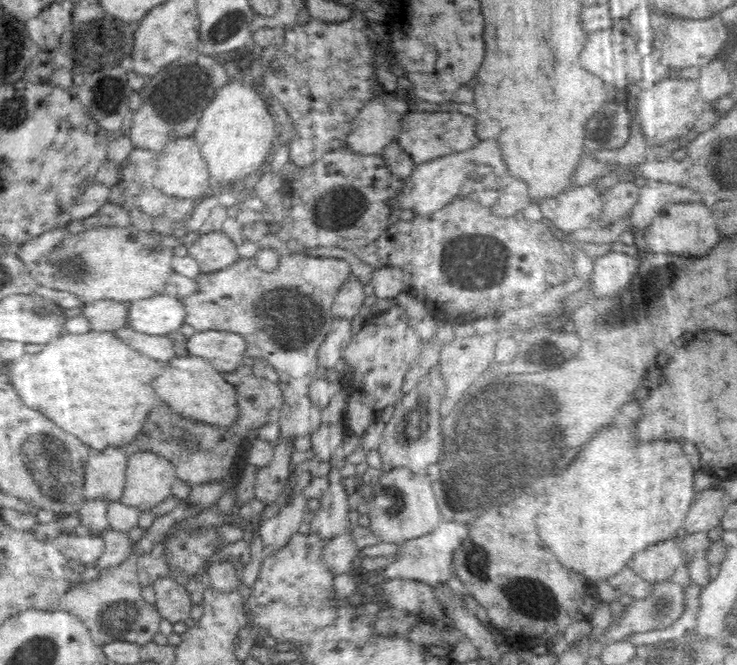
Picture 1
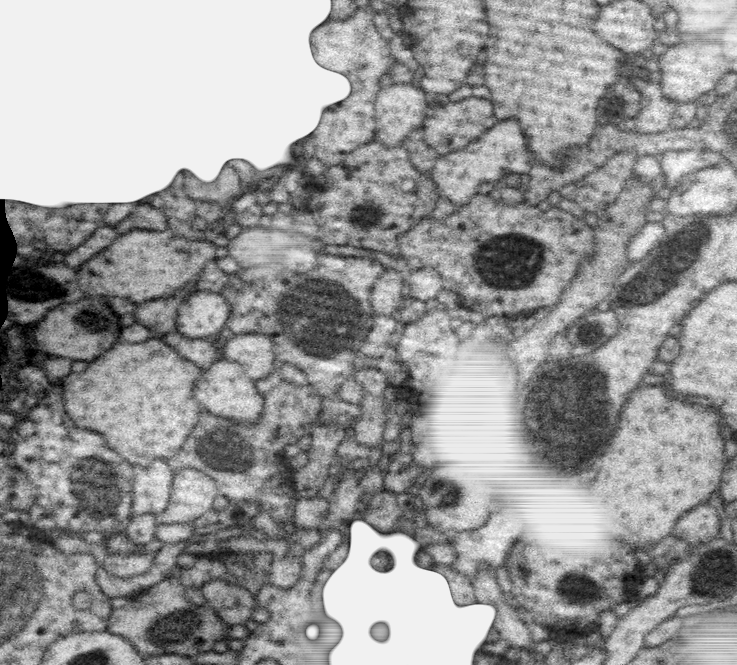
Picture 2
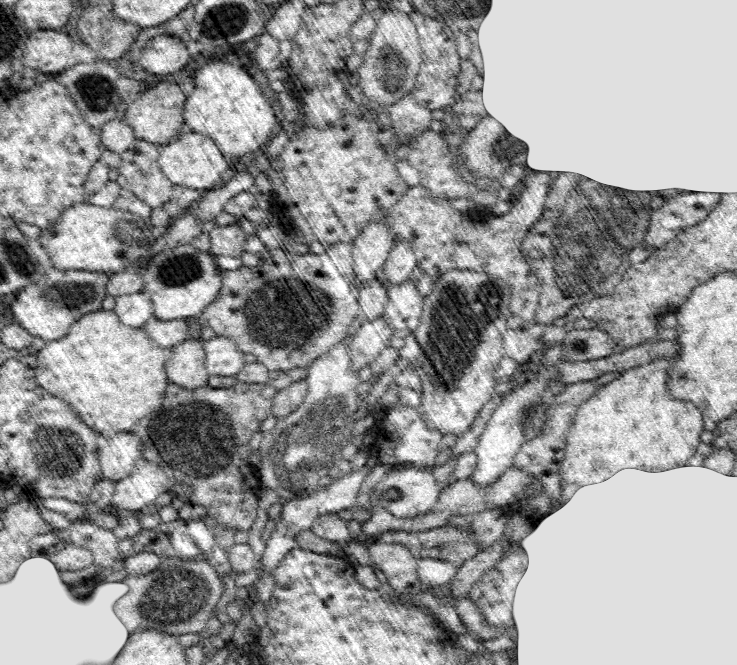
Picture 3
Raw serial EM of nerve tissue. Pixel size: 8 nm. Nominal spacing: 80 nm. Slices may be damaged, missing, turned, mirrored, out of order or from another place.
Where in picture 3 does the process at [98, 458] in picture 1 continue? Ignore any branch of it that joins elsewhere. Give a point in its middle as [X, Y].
[117, 458]

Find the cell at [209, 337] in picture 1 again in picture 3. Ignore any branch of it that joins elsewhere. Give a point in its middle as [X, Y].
[223, 358]

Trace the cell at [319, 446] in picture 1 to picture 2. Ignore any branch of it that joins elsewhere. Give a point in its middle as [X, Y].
[371, 426]

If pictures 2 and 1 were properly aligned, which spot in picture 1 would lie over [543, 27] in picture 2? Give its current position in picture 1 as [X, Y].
[535, 50]

